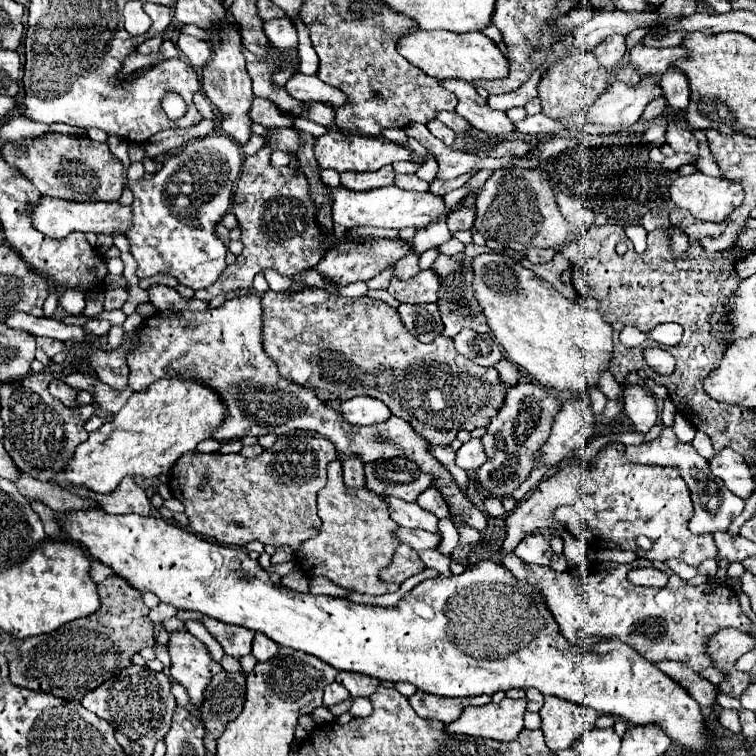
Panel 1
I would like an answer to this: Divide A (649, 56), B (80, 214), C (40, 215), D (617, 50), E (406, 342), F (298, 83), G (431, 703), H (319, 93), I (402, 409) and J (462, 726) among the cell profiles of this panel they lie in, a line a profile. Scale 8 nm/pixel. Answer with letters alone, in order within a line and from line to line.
A
B C
D
E I
F H
G
J

